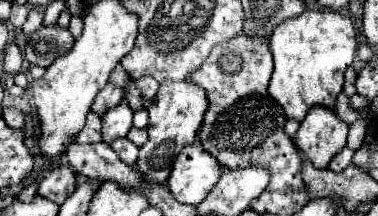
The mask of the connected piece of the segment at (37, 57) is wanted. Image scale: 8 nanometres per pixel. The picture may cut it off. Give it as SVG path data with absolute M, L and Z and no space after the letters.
M58 24L54 26L40 26L36 32L32 32L26 38L24 46L24 56L30 64L44 66L48 68L58 56L66 54L74 44L74 38L70 30L60 28Z

